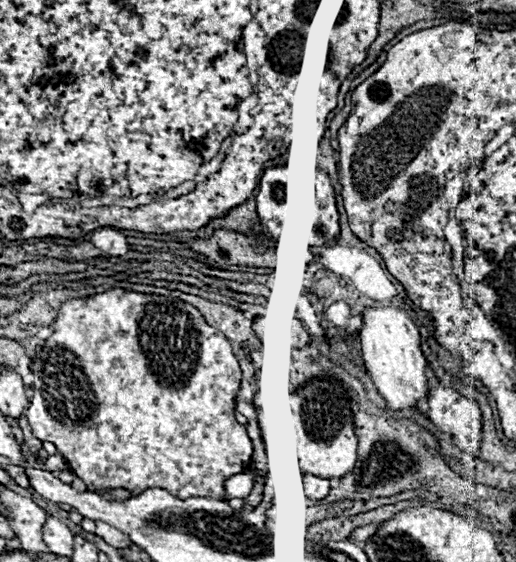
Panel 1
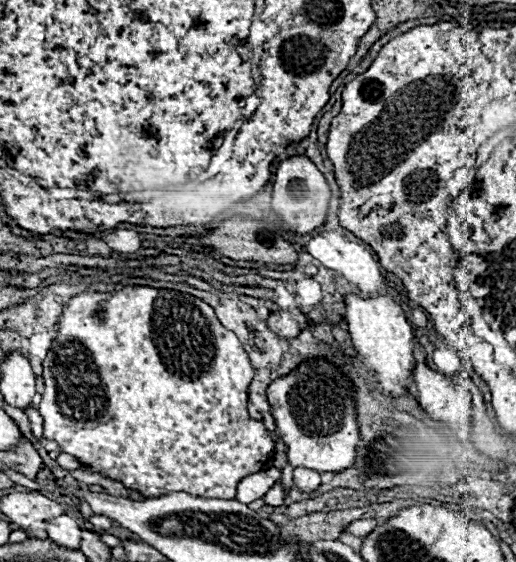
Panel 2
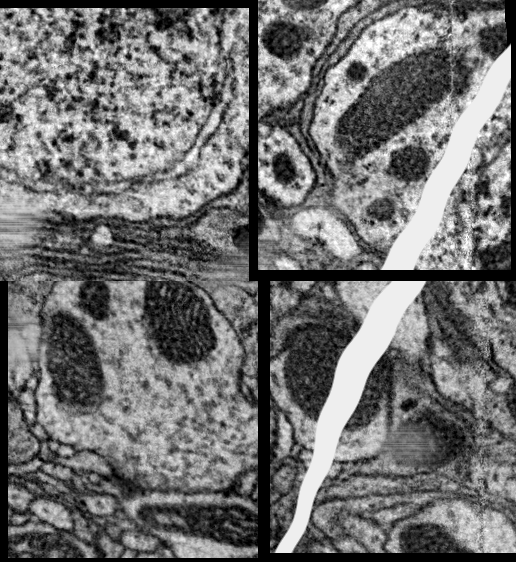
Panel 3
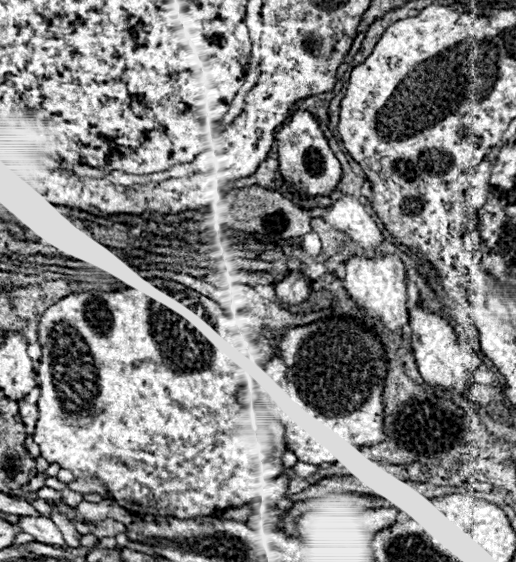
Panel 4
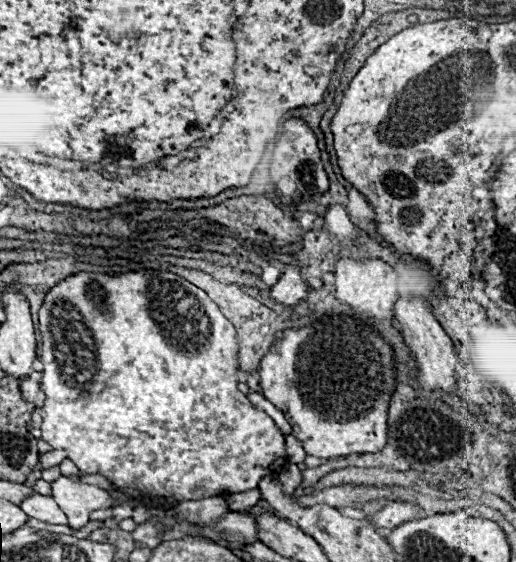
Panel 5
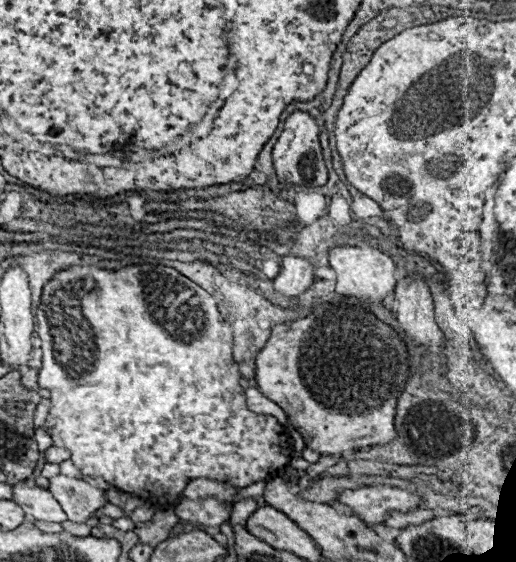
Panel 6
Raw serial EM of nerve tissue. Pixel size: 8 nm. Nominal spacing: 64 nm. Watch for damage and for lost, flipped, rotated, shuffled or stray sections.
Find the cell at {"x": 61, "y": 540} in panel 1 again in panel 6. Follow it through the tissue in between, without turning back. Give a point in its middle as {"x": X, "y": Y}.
{"x": 38, "y": 504}

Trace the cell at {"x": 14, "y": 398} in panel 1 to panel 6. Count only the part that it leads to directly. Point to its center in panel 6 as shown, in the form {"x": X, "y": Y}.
{"x": 16, "y": 326}

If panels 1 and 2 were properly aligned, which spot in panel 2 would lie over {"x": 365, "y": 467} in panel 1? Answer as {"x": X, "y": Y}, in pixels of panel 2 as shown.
{"x": 357, "y": 466}

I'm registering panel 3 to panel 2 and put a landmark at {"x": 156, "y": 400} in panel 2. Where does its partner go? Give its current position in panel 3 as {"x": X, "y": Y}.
{"x": 153, "y": 391}

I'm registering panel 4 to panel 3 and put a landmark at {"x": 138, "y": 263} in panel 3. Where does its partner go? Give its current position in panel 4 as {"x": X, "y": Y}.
{"x": 165, "y": 265}

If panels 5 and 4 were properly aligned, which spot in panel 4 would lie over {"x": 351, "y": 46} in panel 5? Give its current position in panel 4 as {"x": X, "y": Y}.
{"x": 358, "y": 31}

